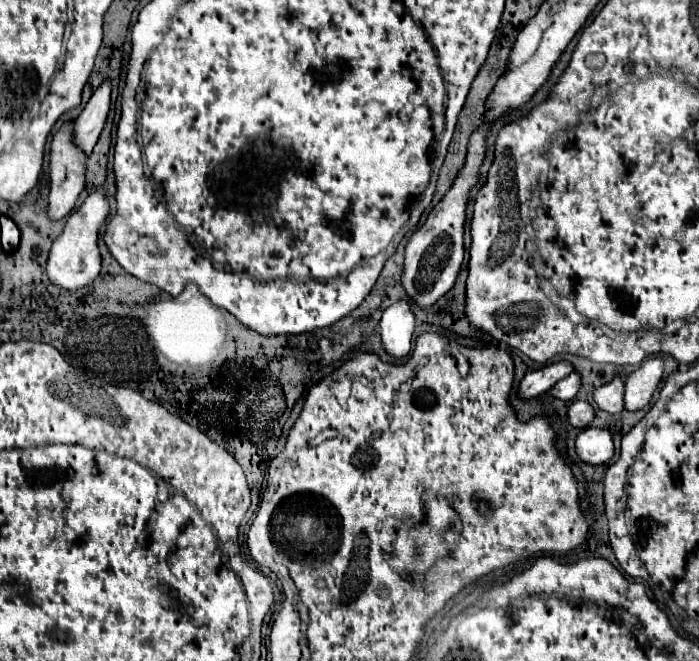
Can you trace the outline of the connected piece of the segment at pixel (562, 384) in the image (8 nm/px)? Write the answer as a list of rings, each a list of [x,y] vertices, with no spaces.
[[[570,373],[568,377],[560,379],[552,389],[550,389],[550,395],[556,397],[556,399],[562,399],[562,401],[572,401],[574,395],[578,393],[580,389],[580,375],[578,373]]]

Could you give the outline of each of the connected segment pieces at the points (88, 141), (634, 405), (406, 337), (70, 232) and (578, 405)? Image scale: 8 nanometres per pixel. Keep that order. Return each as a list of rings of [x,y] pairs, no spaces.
[[[104,81],[84,107],[84,111],[74,119],[74,131],[72,131],[72,143],[90,157],[98,135],[104,127],[106,115],[110,109],[110,81]]]
[[[652,357],[646,363],[642,363],[636,371],[626,375],[626,381],[624,381],[624,409],[626,411],[644,409],[650,403],[662,379],[662,371],[664,371],[664,361],[660,357]]]
[[[406,299],[388,307],[380,319],[380,339],[384,351],[394,357],[402,359],[410,353],[414,333],[414,313]]]
[[[92,193],[84,201],[84,205],[68,217],[64,231],[52,243],[52,249],[50,249],[50,255],[48,255],[46,273],[48,273],[48,279],[54,287],[72,293],[72,291],[78,291],[78,289],[86,289],[96,281],[96,277],[100,273],[98,233],[100,233],[100,227],[104,225],[108,215],[110,215],[110,207],[108,207],[106,197],[102,193]]]
[[[574,401],[568,407],[568,423],[572,427],[578,427],[578,429],[588,427],[590,421],[592,421],[592,415],[594,415],[592,407],[588,403],[584,403],[584,401]]]

